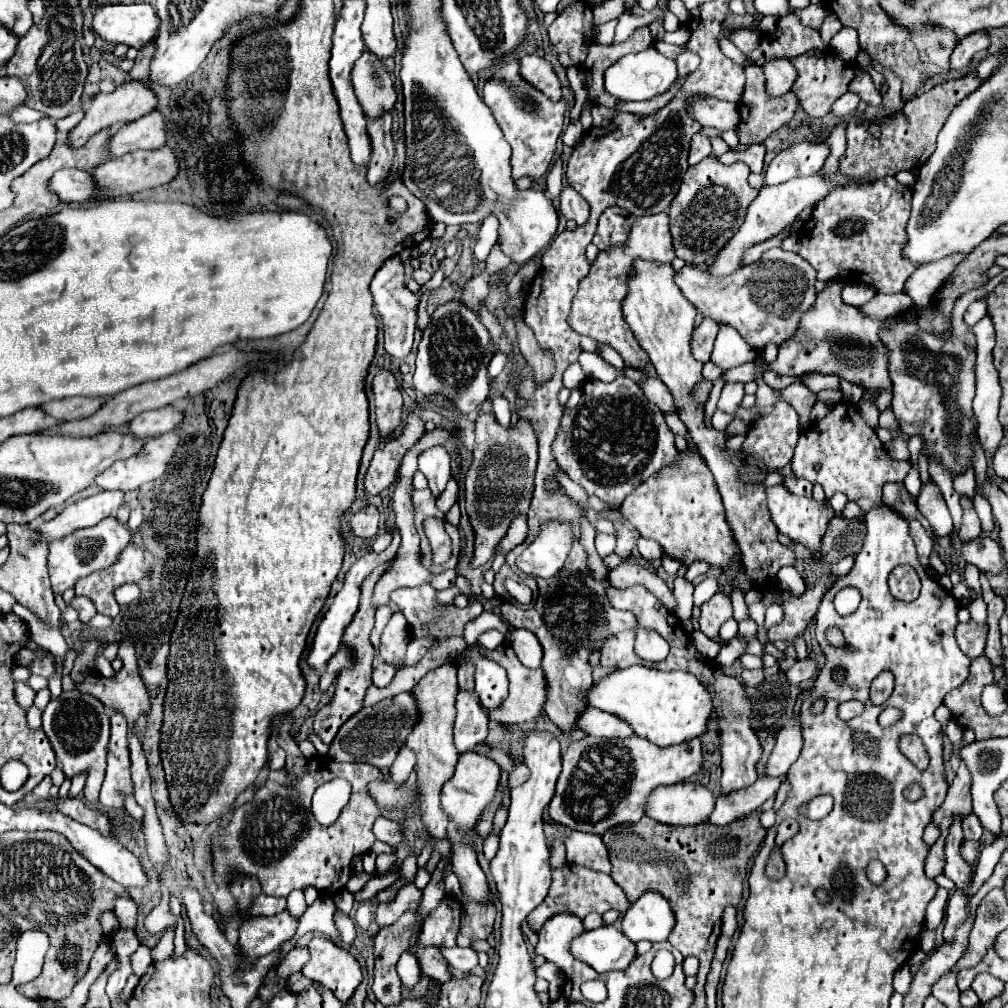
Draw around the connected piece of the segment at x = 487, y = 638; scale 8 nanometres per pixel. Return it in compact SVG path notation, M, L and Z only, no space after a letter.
M491 629L482 633L478 641L487 649L494 650L505 642L505 635L496 629Z

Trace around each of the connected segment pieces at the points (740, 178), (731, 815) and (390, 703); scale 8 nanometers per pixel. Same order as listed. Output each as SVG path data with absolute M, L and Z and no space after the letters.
M708 156L688 168L674 204L668 208L670 234L678 258L692 266L704 266L710 264L712 258L716 258L718 252L732 240L734 232L738 232L746 220L750 202L758 196L758 192L748 186L748 174L750 168L746 164L736 162L732 166L724 166L714 156Z
M762 776L750 788L734 792L734 796L718 796L716 808L708 822L716 826L726 826L736 818L748 816L754 810L758 810L768 798L776 796L778 788L780 788L780 778Z
M404 692L394 698L382 700L372 708L362 708L358 714L346 720L346 724L342 724L338 736L330 744L328 758L336 762L366 762L378 768L390 768L394 758L398 756L398 750L404 746L408 734L414 730L418 720L420 710L412 692Z

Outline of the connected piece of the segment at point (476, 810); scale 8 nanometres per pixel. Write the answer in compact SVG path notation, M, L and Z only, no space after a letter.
M462 752L458 756L456 772L454 776L444 784L442 788L442 810L448 814L448 818L458 826L458 832L462 836L476 834L476 824L490 806L490 800L494 800L498 784L500 784L500 766L488 758L486 754L478 752Z

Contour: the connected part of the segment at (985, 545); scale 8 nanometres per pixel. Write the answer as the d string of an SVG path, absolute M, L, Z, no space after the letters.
M978 536L978 538L962 544L960 546L960 556L962 556L964 562L974 564L982 572L998 574L1004 568L1002 548L990 536Z

